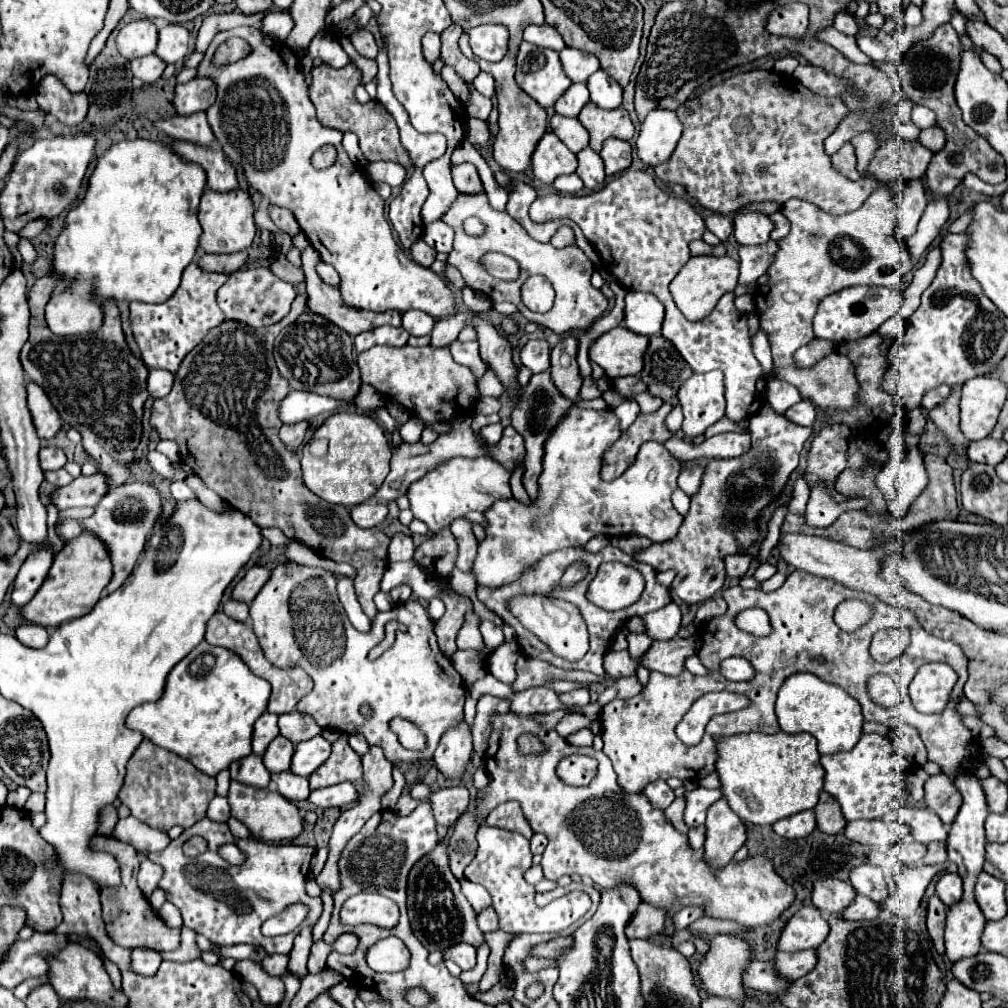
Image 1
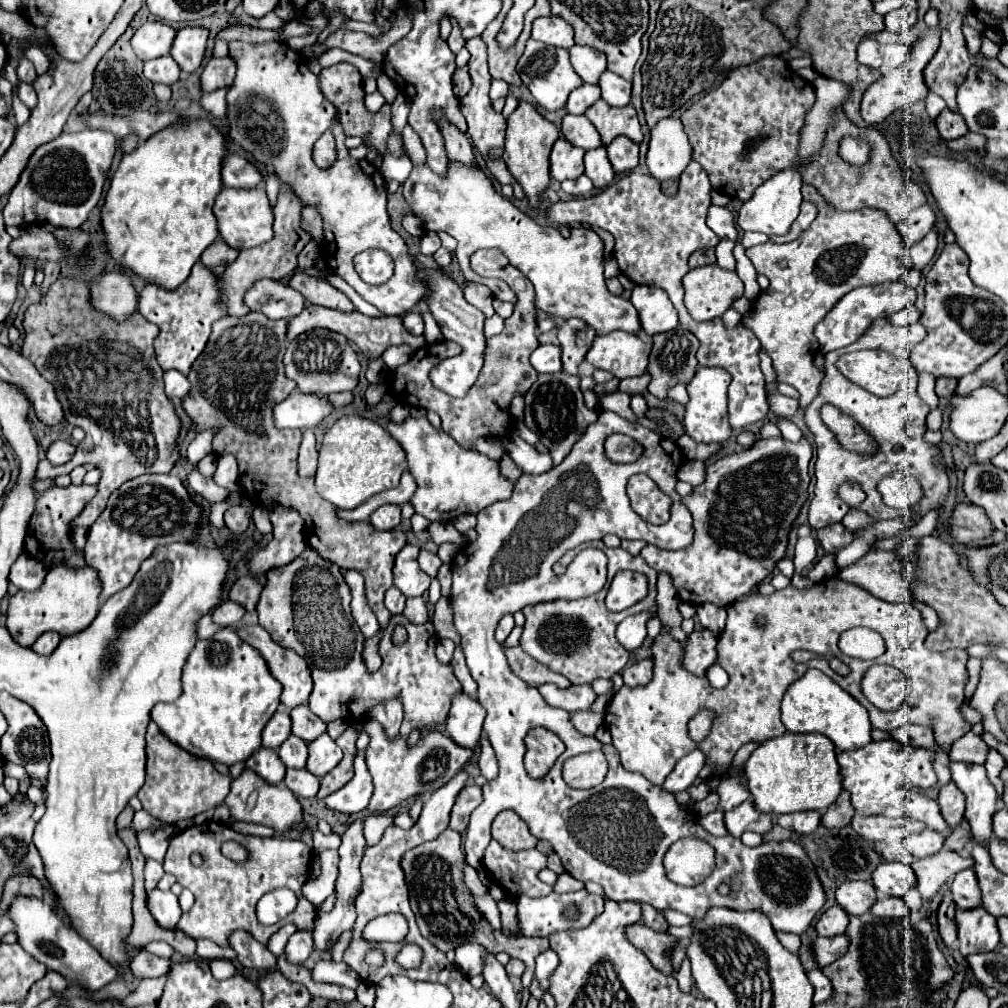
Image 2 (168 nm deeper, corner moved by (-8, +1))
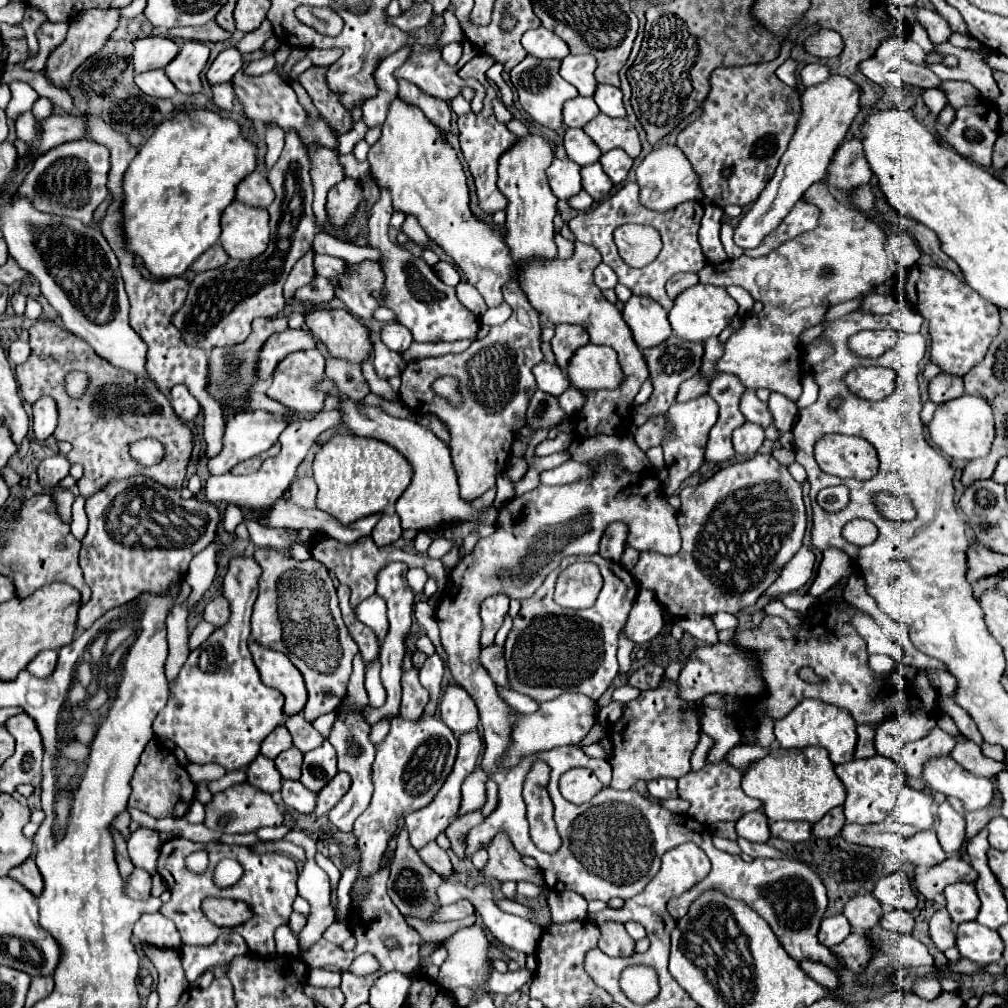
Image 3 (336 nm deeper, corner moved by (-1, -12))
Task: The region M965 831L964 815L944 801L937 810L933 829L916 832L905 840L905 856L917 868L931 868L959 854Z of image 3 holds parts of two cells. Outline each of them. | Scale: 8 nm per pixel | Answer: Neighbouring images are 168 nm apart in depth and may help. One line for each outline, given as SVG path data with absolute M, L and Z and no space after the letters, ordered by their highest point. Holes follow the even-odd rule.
M944 801L937 810L933 829L946 856L953 857L959 854L966 831L963 814L956 812L949 802Z
M934 829L916 832L905 840L905 856L917 868L931 868L948 858Z

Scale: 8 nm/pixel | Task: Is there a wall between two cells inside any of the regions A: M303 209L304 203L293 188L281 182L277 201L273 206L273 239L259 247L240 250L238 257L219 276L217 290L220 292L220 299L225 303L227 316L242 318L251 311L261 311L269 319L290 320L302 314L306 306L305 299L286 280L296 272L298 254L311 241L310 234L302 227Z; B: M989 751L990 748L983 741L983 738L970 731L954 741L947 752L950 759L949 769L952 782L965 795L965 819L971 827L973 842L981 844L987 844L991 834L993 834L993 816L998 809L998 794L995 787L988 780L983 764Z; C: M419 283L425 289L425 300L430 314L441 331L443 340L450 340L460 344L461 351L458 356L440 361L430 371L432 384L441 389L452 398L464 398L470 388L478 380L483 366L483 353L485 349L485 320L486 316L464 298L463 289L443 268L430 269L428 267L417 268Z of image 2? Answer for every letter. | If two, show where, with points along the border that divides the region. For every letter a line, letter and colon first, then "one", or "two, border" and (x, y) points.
A: two, border (285, 280), (275, 281), (266, 277), (260, 278), (244, 294), (245, 304), (251, 310)
B: two, border (950, 760), (967, 762), (983, 764)
C: one

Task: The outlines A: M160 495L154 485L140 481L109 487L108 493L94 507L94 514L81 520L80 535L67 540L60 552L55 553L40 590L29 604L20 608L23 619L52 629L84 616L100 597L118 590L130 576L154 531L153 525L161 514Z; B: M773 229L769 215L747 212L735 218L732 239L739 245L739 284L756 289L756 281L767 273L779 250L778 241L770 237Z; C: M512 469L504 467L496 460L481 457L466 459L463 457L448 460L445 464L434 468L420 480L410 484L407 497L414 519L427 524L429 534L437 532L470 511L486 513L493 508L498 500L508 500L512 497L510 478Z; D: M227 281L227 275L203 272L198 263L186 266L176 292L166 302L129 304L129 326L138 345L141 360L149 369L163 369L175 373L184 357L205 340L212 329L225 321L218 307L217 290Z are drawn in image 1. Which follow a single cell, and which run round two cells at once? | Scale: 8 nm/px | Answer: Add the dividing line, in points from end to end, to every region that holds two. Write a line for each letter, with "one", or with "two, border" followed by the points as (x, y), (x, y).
A: two, border (82, 527), (86, 527), (97, 535), (108, 548), (112, 575), (105, 586), (104, 593)
B: two, border (771, 239), (760, 245), (739, 246)
C: one
D: one

